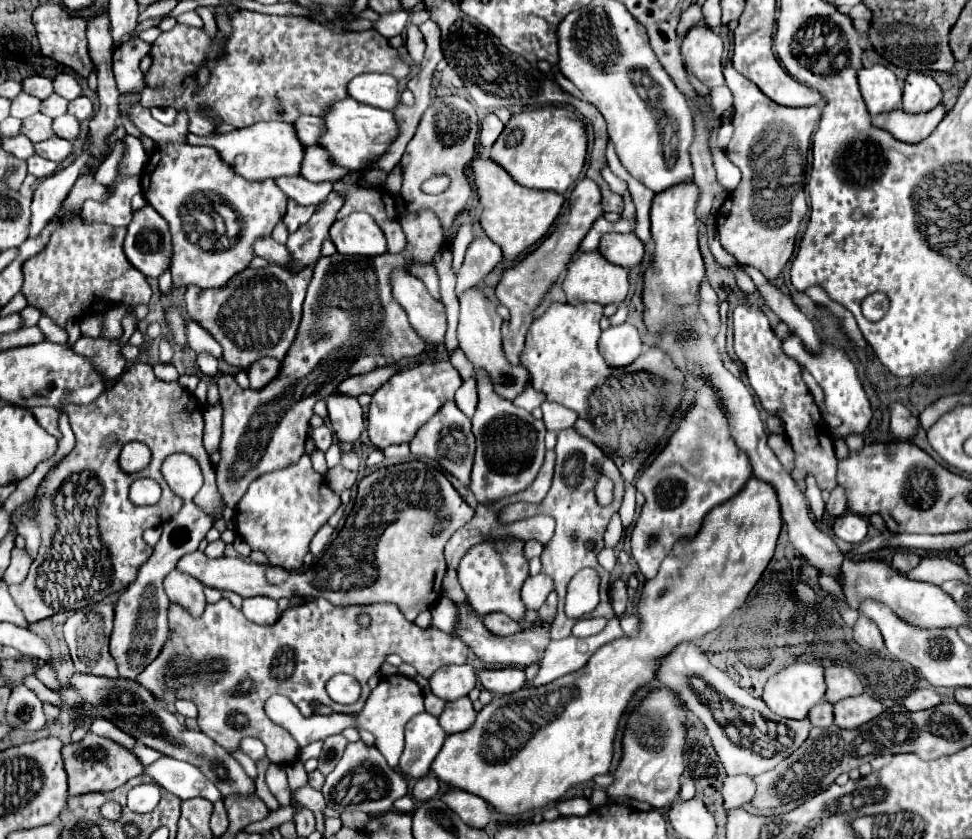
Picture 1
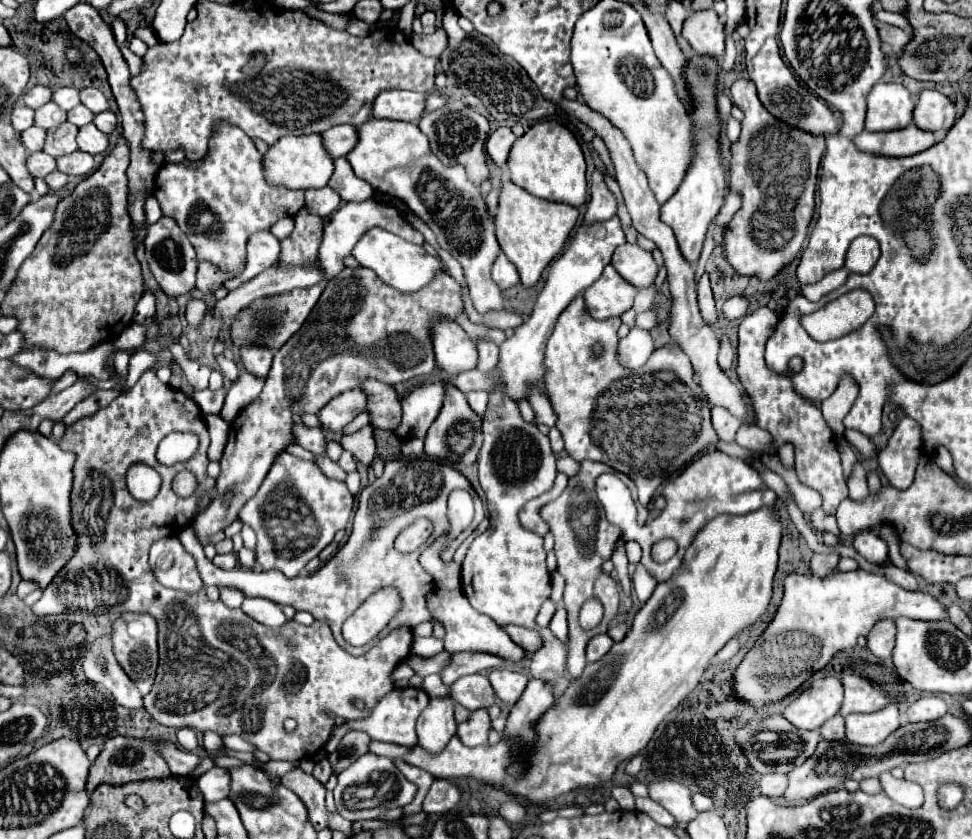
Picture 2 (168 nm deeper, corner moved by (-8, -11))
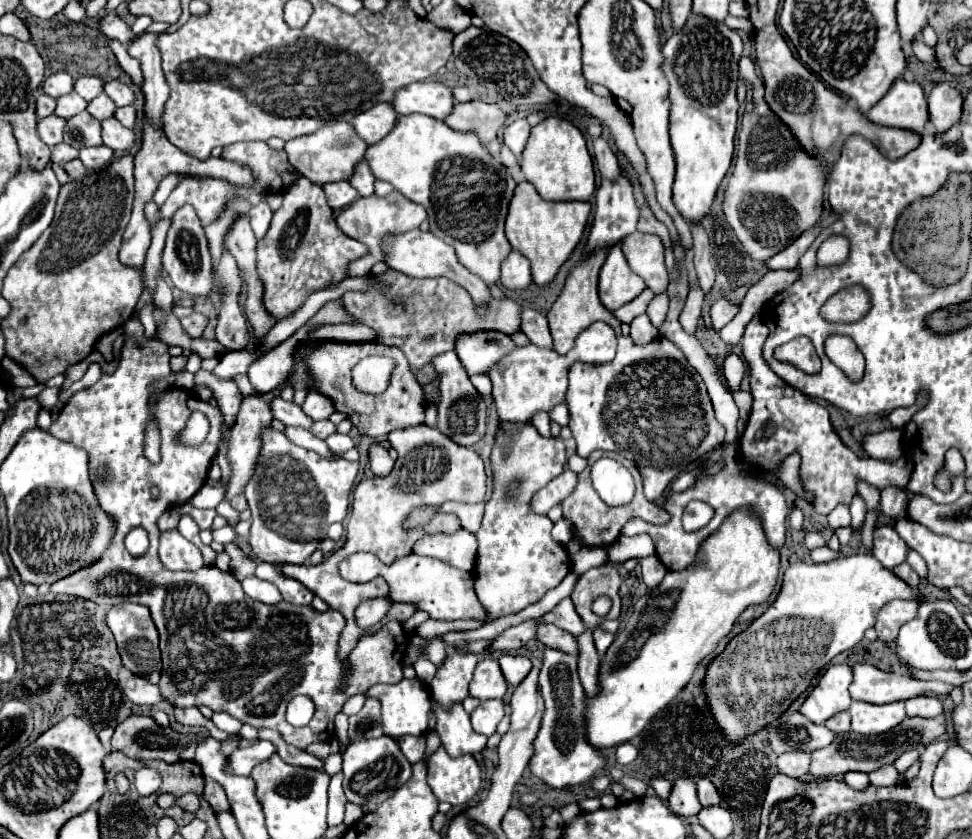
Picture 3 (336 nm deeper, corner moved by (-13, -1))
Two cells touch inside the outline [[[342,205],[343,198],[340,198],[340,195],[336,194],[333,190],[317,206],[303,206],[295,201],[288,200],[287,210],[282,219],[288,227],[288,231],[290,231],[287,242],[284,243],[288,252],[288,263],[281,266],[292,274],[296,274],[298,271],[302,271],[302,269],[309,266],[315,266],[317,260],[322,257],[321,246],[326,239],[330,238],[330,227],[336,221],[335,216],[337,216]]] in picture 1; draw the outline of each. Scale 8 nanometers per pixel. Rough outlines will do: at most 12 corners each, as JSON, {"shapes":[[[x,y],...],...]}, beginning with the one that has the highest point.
{"shapes":[[[331,191],[284,246],[287,271],[315,266],[343,198]],[[288,200],[282,220],[288,231],[298,231],[311,220],[315,205]]]}

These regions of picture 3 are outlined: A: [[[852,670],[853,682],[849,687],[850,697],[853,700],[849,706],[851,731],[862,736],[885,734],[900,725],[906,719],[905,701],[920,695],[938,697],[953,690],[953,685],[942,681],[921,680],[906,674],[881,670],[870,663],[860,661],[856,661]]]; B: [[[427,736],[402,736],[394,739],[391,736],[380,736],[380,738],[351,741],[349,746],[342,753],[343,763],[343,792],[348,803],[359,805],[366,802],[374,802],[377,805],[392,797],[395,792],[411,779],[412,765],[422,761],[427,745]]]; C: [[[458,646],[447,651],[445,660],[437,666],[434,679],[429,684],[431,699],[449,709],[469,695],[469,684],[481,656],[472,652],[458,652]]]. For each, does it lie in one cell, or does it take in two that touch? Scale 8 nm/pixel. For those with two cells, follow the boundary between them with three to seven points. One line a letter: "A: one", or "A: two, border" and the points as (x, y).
A: two, border (853, 701), (861, 700), (874, 704), (884, 704), (891, 701), (904, 702)
B: two, border (397, 739), (396, 743), (399, 750), (412, 764)
C: one

